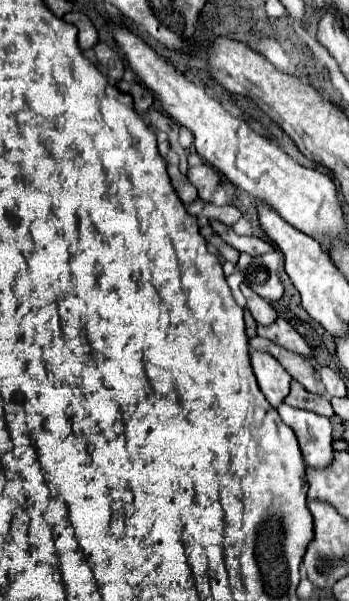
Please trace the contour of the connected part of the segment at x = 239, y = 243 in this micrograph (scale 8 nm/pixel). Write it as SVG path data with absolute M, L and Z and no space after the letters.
M211 222L211 226L213 226L213 230L229 244L229 246L233 246L235 250L239 250L239 252L247 252L249 256L263 256L263 254L267 254L267 252L271 252L273 250L273 246L267 242L267 240L263 240L263 238L257 238L257 236L239 236L239 234L235 234L233 232L233 228L229 228L229 226L225 226L225 224L219 224L219 222Z

